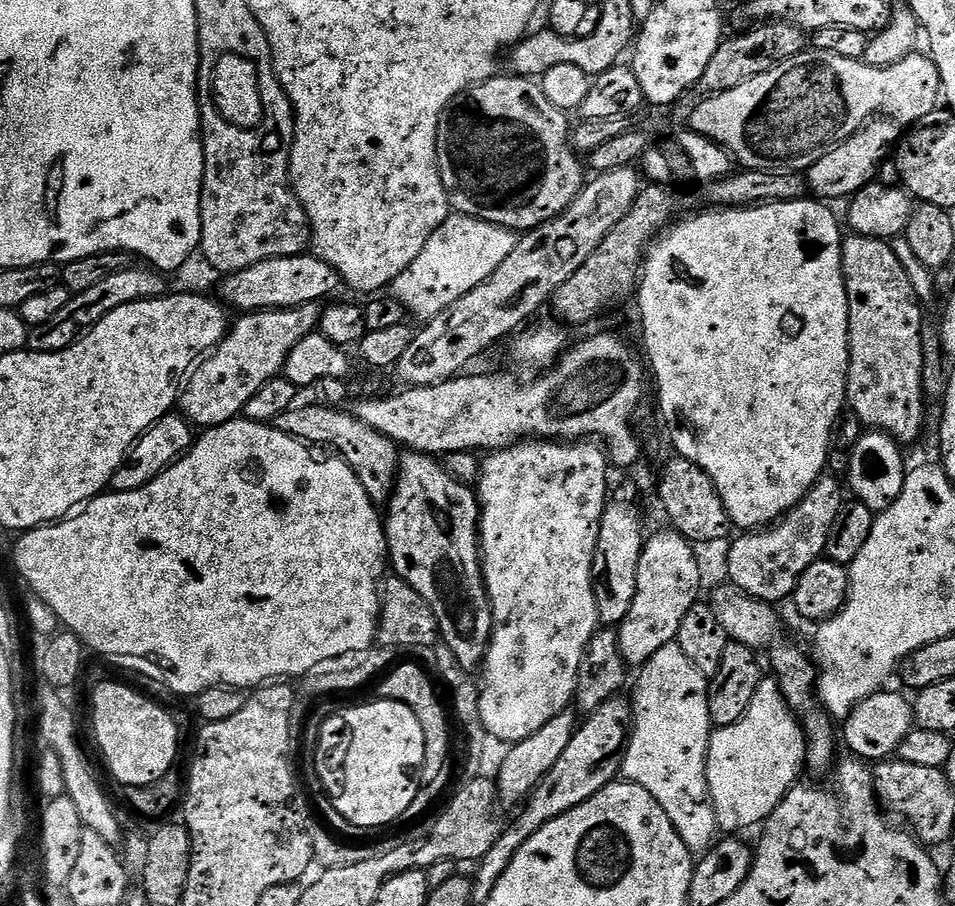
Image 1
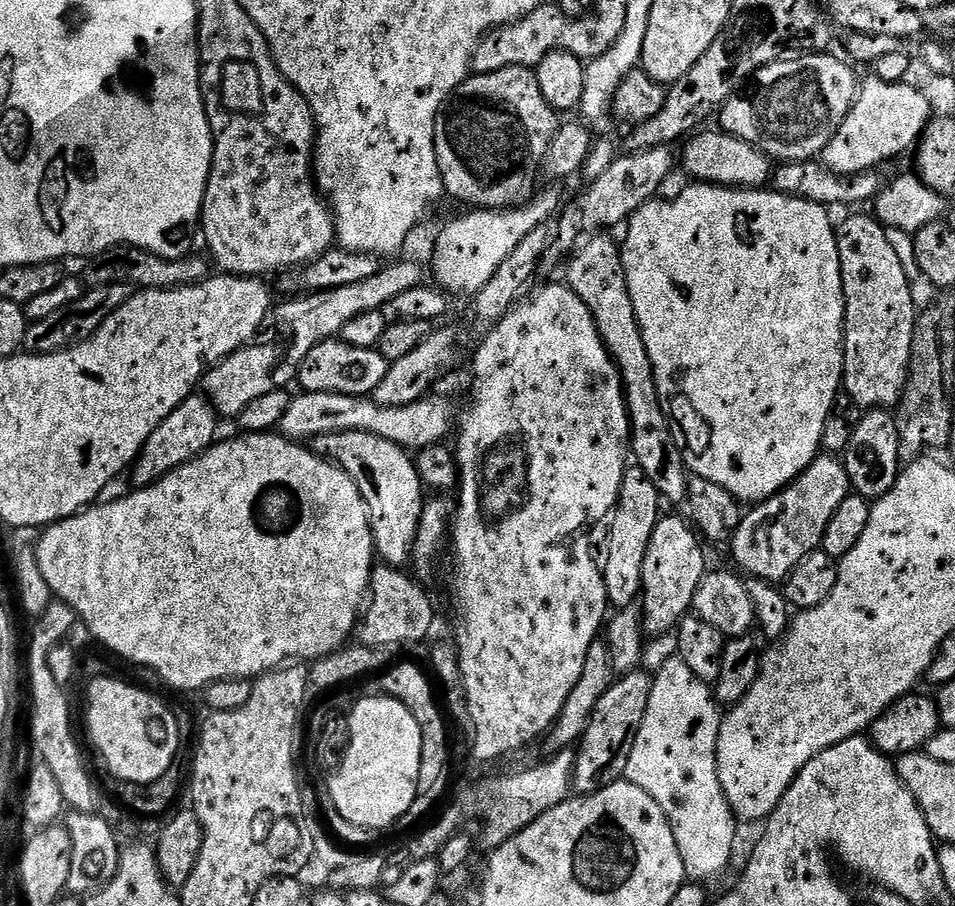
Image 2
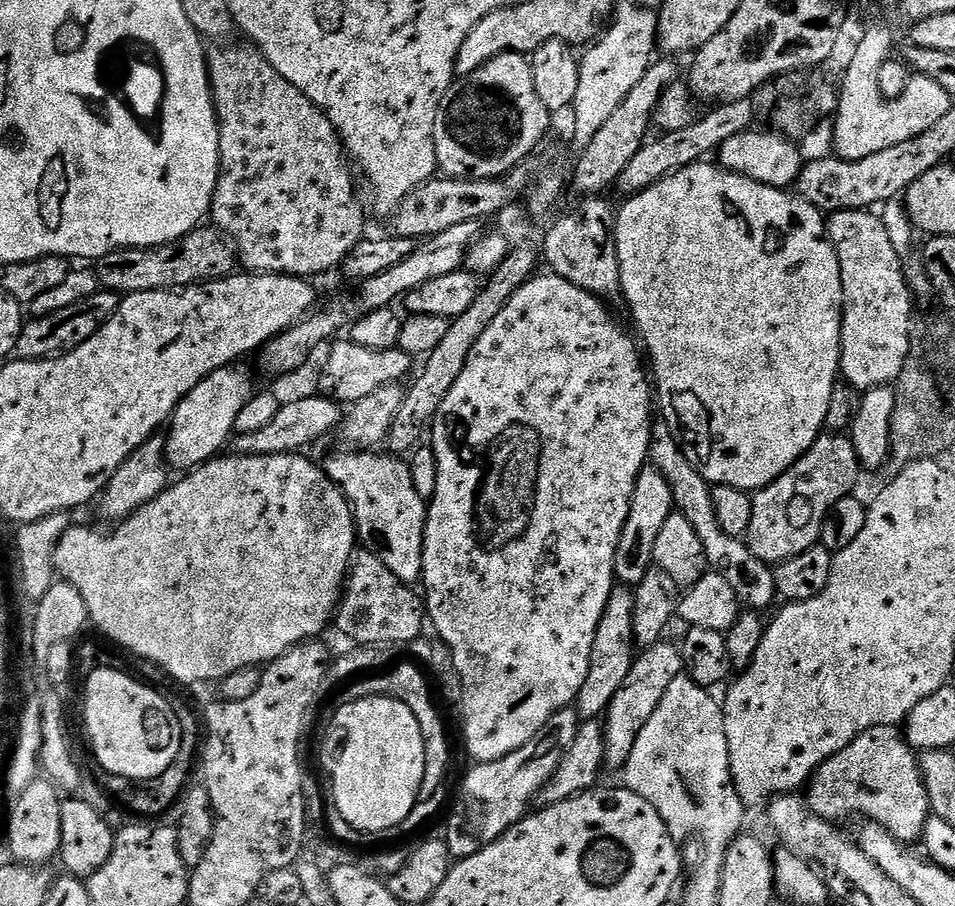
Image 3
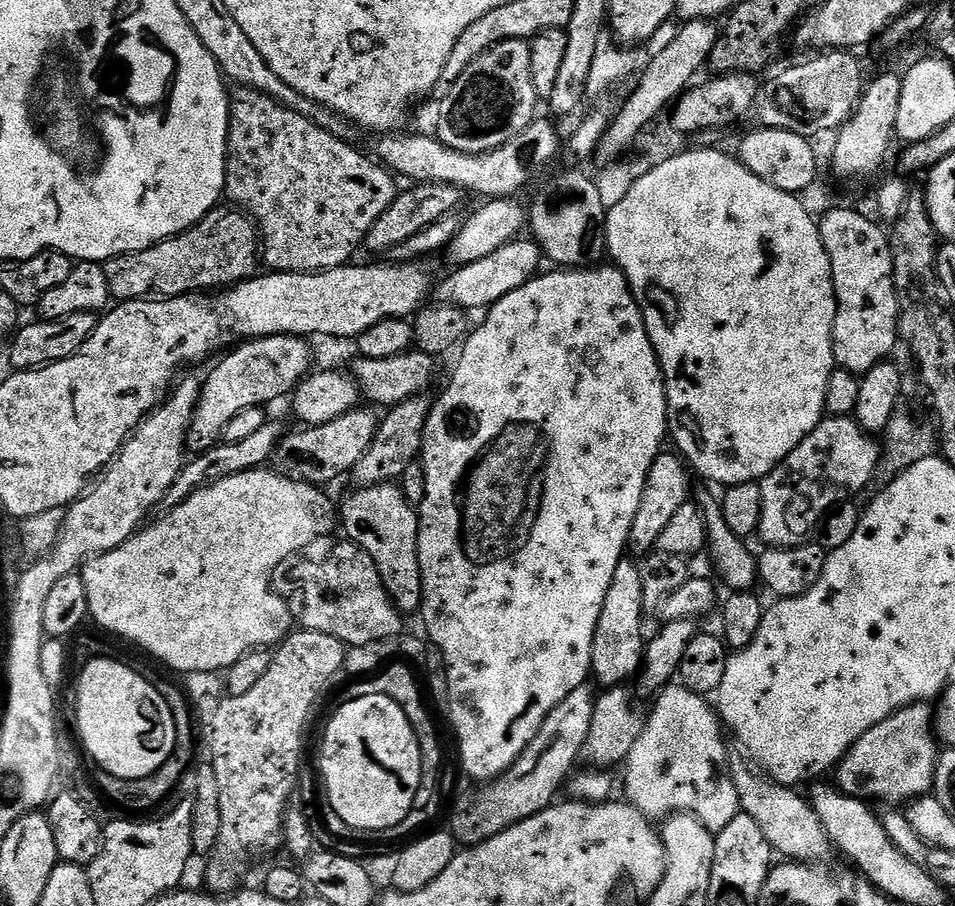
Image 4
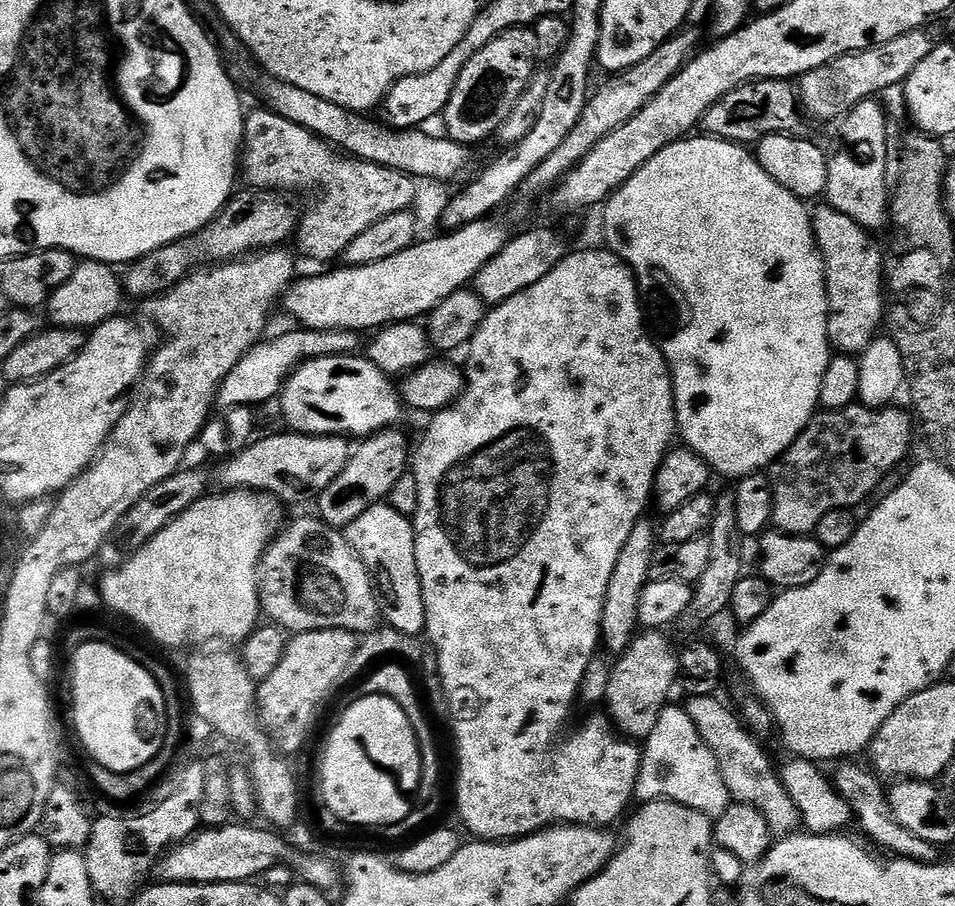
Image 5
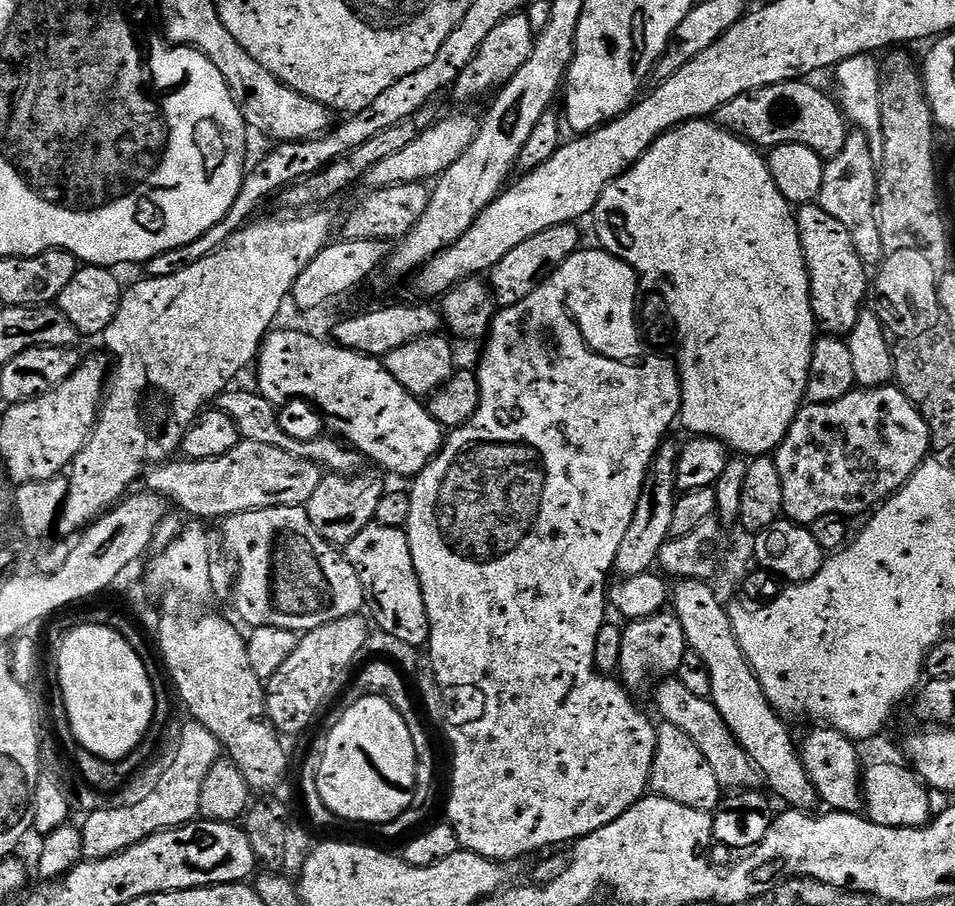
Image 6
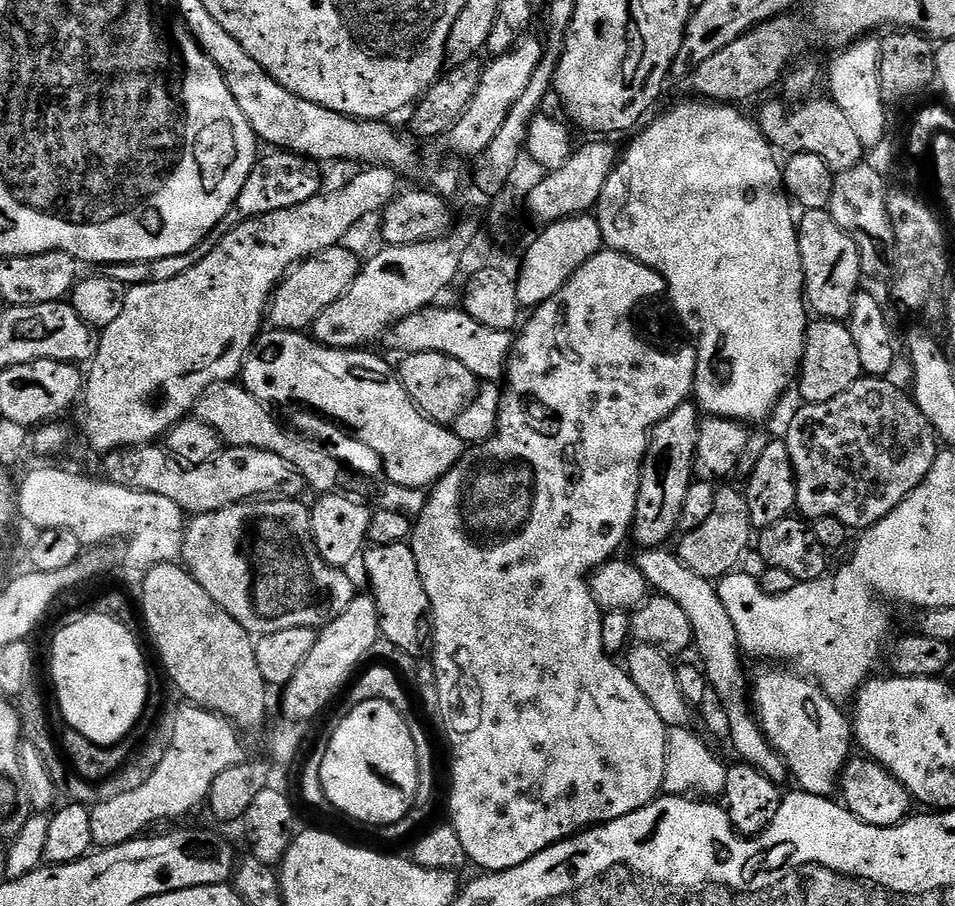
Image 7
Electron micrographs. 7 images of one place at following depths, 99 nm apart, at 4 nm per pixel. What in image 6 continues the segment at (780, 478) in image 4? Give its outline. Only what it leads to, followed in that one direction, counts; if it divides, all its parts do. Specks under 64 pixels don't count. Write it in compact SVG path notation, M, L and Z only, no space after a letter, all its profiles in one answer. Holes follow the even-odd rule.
M857 387L838 402L805 403L794 418L790 430L774 453L778 478L782 478L784 516L796 524L811 526L822 514L838 514L845 518L871 513L888 497L900 491L903 484L929 459L932 432L924 415L901 388Z

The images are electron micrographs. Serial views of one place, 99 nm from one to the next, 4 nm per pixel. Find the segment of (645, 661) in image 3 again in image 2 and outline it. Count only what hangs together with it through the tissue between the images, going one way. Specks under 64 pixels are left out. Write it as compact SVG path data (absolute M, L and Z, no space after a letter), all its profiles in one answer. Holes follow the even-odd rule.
M637 670L623 673L608 687L606 694L598 698L590 726L586 726L575 749L576 765L572 771L572 787L579 795L594 794L623 777L626 762L630 762L634 738L642 726L642 718L646 718L646 706L650 706L651 689L652 676L644 673L644 670Z

